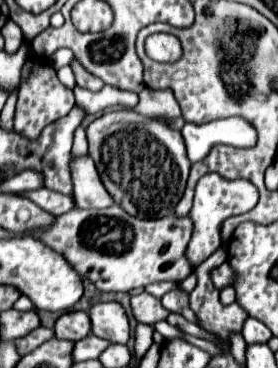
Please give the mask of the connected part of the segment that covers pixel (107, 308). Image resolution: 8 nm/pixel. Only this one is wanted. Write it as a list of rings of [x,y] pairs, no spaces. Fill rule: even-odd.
[[[119,302],[95,304],[89,310],[91,332],[97,338],[109,340],[111,344],[127,344],[129,340],[129,318]]]

